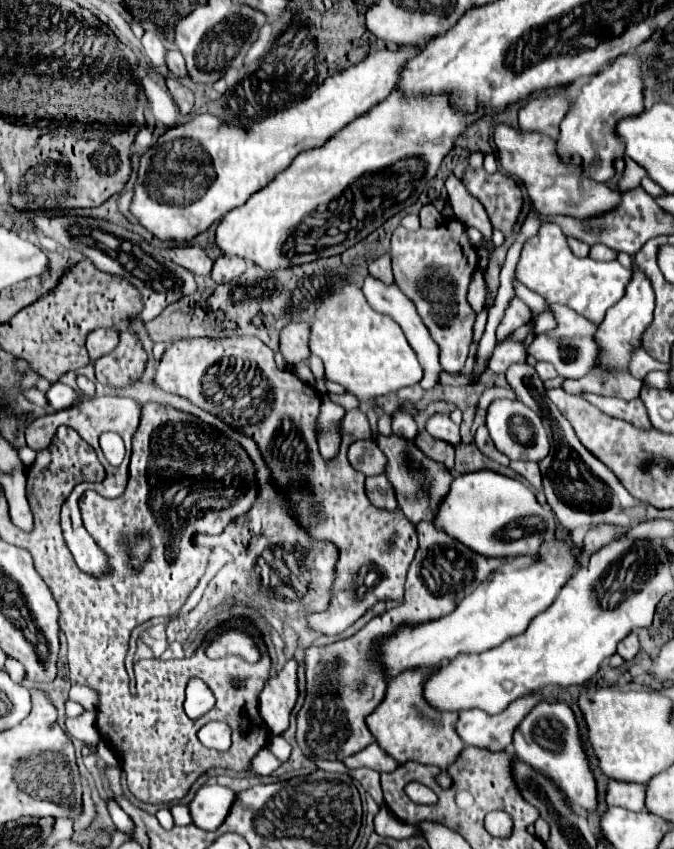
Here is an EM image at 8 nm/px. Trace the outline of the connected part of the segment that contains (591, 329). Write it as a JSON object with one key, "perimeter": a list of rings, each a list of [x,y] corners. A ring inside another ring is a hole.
{"perimeter":[[[554,304],[550,308],[552,308],[552,314],[554,314],[554,318],[558,322],[558,328],[552,330],[552,332],[536,336],[534,342],[530,344],[530,352],[536,354],[536,360],[550,360],[552,364],[556,364],[556,370],[558,370],[560,376],[580,378],[580,376],[590,374],[594,370],[596,362],[598,362],[598,348],[596,348],[596,344],[592,340],[592,336],[596,332],[596,324],[586,320],[584,316],[578,316],[568,306]],[[550,354],[554,358],[550,358]]]}

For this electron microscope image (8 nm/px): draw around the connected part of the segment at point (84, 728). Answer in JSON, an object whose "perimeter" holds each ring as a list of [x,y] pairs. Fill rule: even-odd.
{"perimeter":[[[82,712],[76,718],[66,718],[66,732],[86,744],[98,744],[98,730],[96,730],[96,712]]]}

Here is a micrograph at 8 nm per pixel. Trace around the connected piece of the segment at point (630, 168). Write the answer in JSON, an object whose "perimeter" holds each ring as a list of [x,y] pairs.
{"perimeter":[[[624,158],[624,160],[626,160],[626,170],[620,180],[620,188],[630,190],[640,184],[640,178],[646,176],[646,170],[642,170],[642,166],[638,166],[638,162],[630,162],[630,158]]]}

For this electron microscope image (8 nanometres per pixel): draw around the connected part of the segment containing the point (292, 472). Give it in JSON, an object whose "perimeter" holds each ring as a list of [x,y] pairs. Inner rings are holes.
{"perimeter":[[[250,336],[178,340],[164,352],[154,384],[168,394],[190,400],[224,424],[240,428],[242,434],[250,436],[270,468],[276,490],[288,492],[288,496],[300,490],[294,504],[300,526],[314,540],[328,540],[338,546],[340,554],[330,588],[330,606],[324,612],[306,616],[310,630],[324,636],[338,636],[376,602],[402,600],[406,572],[418,548],[416,530],[400,510],[386,512],[372,506],[362,488],[362,474],[350,470],[346,460],[348,446],[354,440],[374,436],[364,412],[350,410],[346,414],[340,454],[324,462],[314,436],[314,420],[320,408],[318,392],[302,384],[292,372],[278,370],[274,352],[266,344],[254,344]],[[290,482],[298,482],[298,486],[292,488]],[[388,540],[394,540],[394,544]]]}

